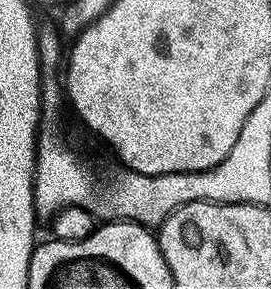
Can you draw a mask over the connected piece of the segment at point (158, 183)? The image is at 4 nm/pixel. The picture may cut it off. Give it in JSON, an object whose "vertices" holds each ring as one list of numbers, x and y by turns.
{"vertices":[[41,131,36,141,36,174,32,178,32,207,36,209,37,217,51,218,64,208,87,208,89,212,100,218,116,218,135,222,145,226,159,226,163,224,165,218,174,209,182,204,189,204,194,199,194,184,191,179,183,175,175,176,143,176,137,172,128,170,126,174,112,188,112,197,107,200,104,196,96,193,96,184,92,181,92,172,80,161,80,156,76,152,68,149,68,144,60,136,55,136,52,132]]}

